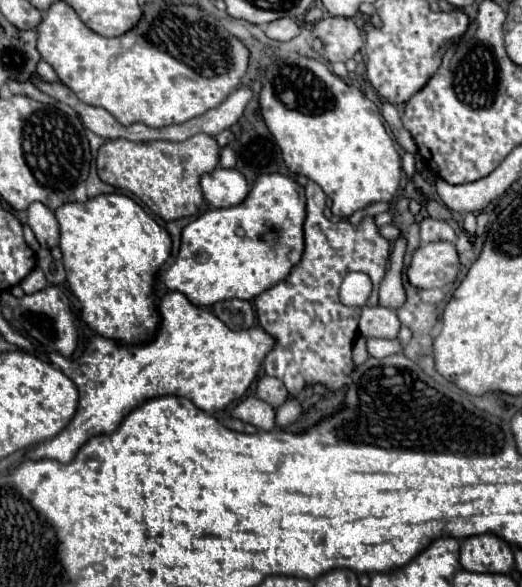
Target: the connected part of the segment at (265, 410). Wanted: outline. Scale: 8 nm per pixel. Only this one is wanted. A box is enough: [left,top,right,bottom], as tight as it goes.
[231,397,275,431]

